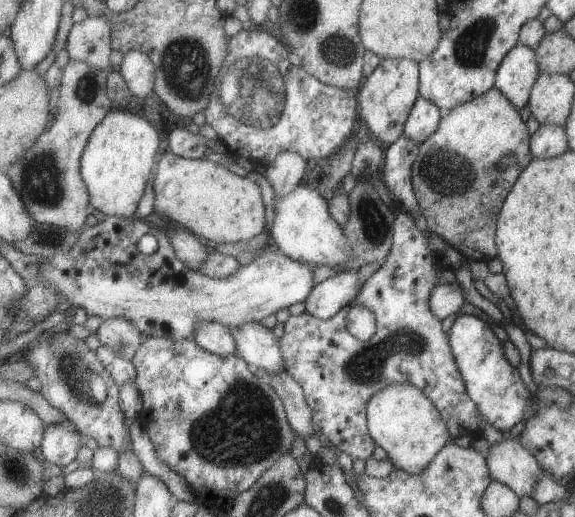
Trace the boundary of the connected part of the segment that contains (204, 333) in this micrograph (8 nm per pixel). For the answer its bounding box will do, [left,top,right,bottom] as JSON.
[192,323,236,356]

